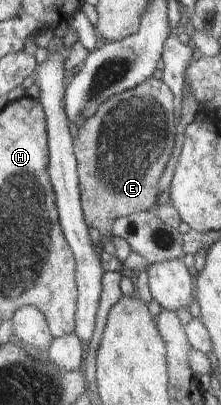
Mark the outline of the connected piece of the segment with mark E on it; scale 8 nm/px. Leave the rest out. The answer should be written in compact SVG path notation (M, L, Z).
M152 77L131 90L111 96L79 127L79 134L72 144L78 169L80 202L87 227L93 226L100 234L111 236L112 225L117 218L154 209L158 203L158 183L174 149L177 112L171 90L161 80Z

